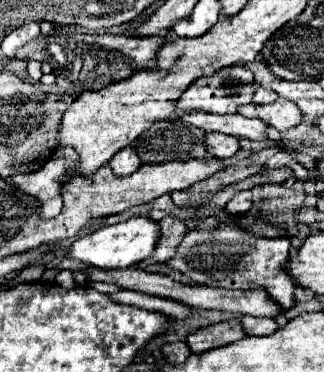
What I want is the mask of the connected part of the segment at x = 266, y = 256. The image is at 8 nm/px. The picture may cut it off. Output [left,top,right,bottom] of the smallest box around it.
[165,217,295,309]

